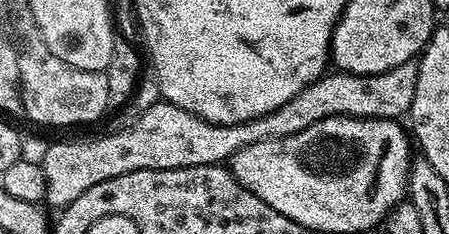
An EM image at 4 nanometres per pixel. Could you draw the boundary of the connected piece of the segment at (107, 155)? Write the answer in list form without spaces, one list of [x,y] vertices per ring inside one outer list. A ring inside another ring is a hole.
[[[411,60],[407,63],[399,63],[399,67],[391,67],[391,71],[383,71],[379,75],[355,75],[354,73],[343,73],[340,71],[326,72],[317,81],[312,81],[307,87],[303,87],[303,91],[299,91],[299,95],[295,95],[295,99],[287,99],[287,103],[283,103],[283,107],[279,107],[275,111],[271,111],[262,117],[256,117],[250,121],[243,123],[235,123],[234,125],[216,125],[215,123],[207,123],[203,119],[199,119],[191,111],[183,111],[183,107],[175,107],[170,101],[160,99],[153,106],[147,108],[143,114],[135,119],[129,127],[124,128],[117,134],[106,132],[103,137],[97,137],[94,141],[57,141],[45,153],[45,158],[40,158],[39,164],[43,175],[45,176],[45,196],[46,202],[57,205],[56,207],[64,207],[69,205],[75,199],[79,199],[79,195],[83,195],[83,191],[88,191],[90,187],[95,187],[95,183],[103,183],[103,179],[115,179],[115,175],[127,175],[131,171],[143,171],[144,169],[174,169],[175,167],[199,167],[200,165],[219,165],[228,162],[236,153],[243,147],[247,147],[251,143],[259,143],[260,141],[270,141],[276,137],[283,135],[295,135],[295,131],[303,131],[303,127],[311,127],[311,123],[319,123],[319,119],[327,119],[328,117],[370,117],[371,119],[401,119],[408,114],[411,107],[411,99],[415,99],[415,83],[417,82],[417,61]]]

